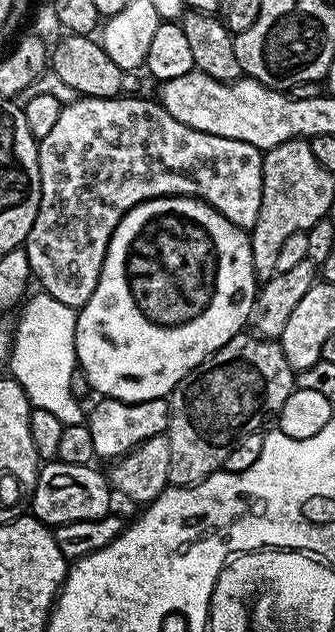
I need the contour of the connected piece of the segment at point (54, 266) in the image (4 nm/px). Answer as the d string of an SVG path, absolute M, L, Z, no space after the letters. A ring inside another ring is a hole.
M77 97L72 100L74 103L66 102L55 120L55 126L37 144L41 204L23 249L27 253L32 278L41 282L40 290L74 309L84 307L91 293L95 293L107 245L119 221L143 201L168 195L201 199L223 213L227 221L246 229L252 229L255 217L259 217L259 201L263 197L263 153L259 148L247 145L247 141L215 137L211 133L191 129L191 125L175 121L160 102L125 98Z

